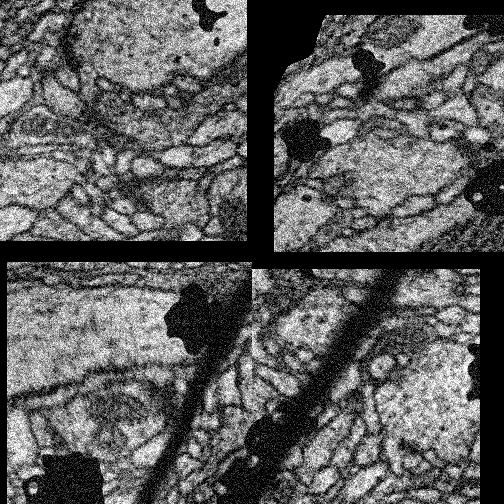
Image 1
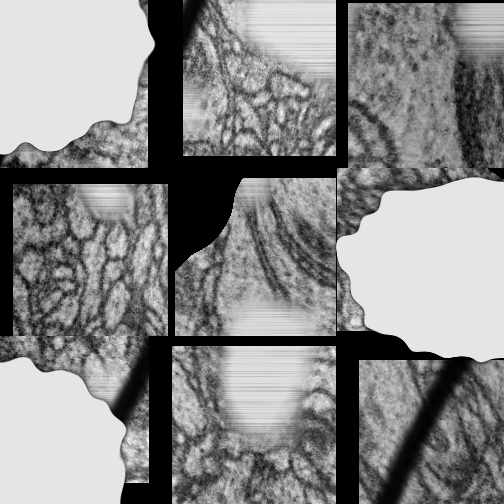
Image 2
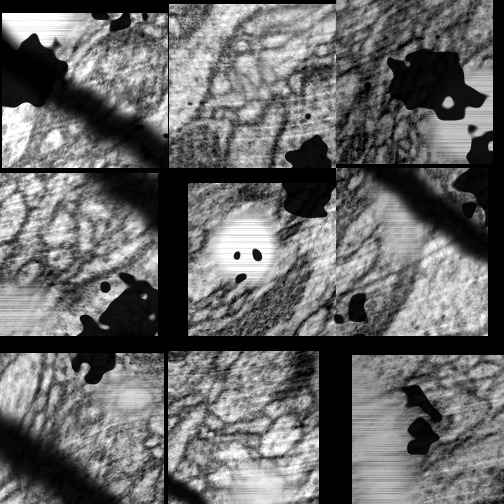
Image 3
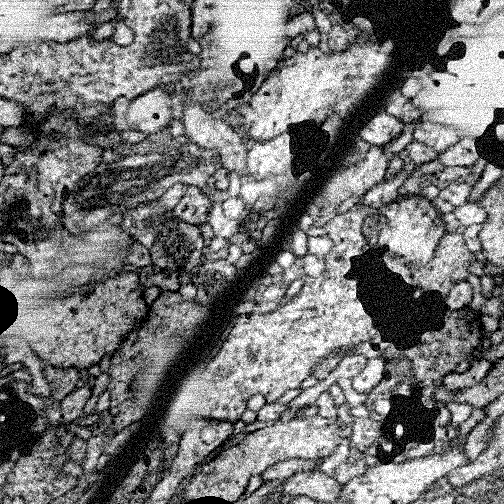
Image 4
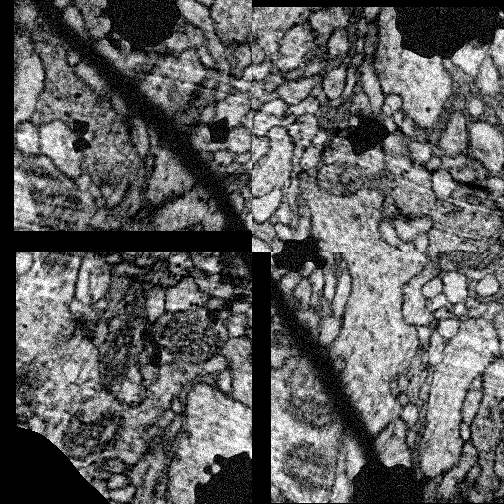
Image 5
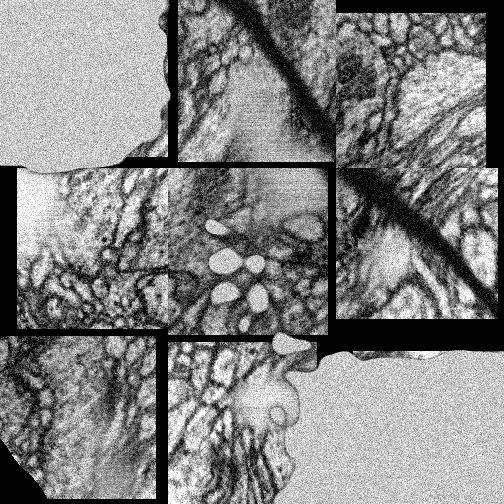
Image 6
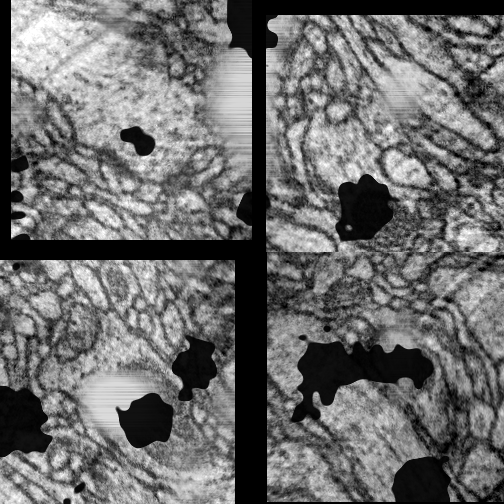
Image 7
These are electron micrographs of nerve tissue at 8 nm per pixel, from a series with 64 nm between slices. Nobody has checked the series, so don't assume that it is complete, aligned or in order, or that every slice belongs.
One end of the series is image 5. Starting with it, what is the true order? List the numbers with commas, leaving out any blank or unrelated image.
5, 4, 6, 3, 2, 1, 7

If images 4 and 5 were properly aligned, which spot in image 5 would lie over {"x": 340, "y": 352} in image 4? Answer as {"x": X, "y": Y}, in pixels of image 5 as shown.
{"x": 415, "y": 288}

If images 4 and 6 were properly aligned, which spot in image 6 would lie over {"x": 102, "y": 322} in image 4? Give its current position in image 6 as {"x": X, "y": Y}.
{"x": 412, "y": 100}

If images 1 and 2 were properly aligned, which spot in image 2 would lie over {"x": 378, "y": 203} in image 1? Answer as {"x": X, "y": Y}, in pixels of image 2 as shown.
{"x": 81, "y": 346}

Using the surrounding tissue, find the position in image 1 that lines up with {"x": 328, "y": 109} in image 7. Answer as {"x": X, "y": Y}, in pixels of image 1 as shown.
{"x": 90, "y": 199}

